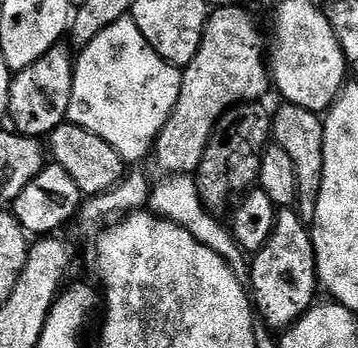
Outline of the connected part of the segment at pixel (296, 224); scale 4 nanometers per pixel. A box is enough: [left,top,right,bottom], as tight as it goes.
[248,208,320,330]

